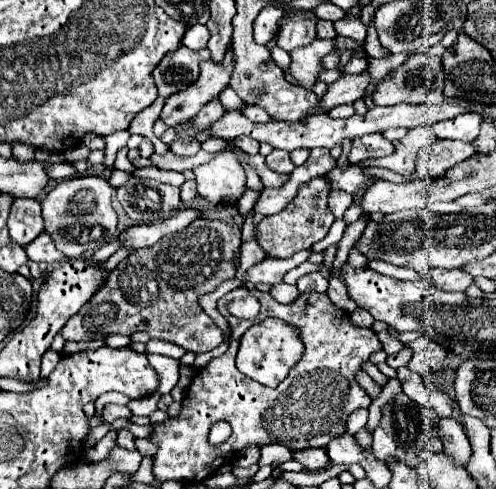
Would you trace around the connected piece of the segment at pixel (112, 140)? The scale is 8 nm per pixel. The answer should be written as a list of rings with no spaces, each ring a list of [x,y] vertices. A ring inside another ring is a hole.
[[[128,130],[110,134],[110,136],[104,138],[104,140],[106,140],[106,160],[104,160],[104,166],[106,166],[106,168],[110,168],[110,166],[114,164],[114,158],[116,158],[116,154],[118,154],[118,150],[126,146],[128,138],[130,138],[130,132],[128,132]]]

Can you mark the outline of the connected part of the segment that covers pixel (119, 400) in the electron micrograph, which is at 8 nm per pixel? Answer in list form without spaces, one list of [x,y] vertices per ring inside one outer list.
[[[115,391],[104,393],[95,402],[95,413],[99,416],[101,421],[104,422],[102,410],[104,409],[105,404],[114,403],[127,405],[130,401],[130,398]]]

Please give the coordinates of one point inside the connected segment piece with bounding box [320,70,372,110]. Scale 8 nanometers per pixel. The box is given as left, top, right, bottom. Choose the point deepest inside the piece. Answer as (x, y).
(350, 87)

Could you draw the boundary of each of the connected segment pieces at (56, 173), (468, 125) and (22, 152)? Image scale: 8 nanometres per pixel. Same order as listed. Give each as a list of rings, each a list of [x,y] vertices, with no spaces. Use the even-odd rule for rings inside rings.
[[[70,163],[54,164],[47,170],[50,179],[64,180],[75,174],[75,168]]]
[[[460,114],[452,120],[444,120],[432,126],[438,140],[460,140],[460,142],[474,142],[480,132],[480,114]]]
[[[16,142],[16,144],[13,144],[12,146],[12,158],[18,160],[20,164],[32,162],[32,160],[34,160],[34,150],[32,150],[32,147],[30,146]]]

